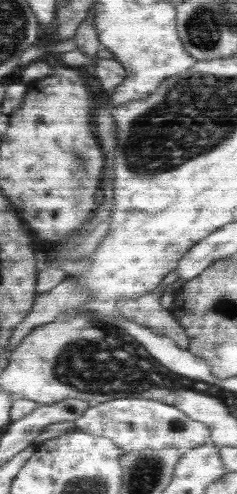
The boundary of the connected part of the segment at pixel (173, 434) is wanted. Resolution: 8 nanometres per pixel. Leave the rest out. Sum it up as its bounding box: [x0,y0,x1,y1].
[75,397,211,453]

